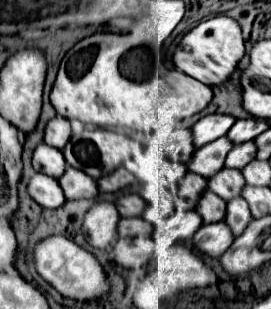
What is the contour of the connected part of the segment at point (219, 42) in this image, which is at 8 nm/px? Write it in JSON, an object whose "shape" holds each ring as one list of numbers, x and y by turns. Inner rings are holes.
{"shape":[[216,16,216,18,200,22,194,30,190,30,184,36,182,46,186,46,186,48,178,48,174,52,174,66,206,86,224,84,232,76,232,72,236,70,238,62,242,60,242,56,246,52,242,28,230,16]]}

